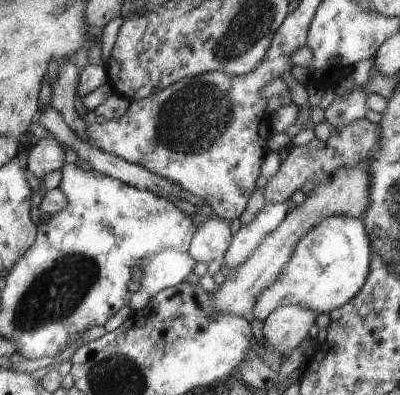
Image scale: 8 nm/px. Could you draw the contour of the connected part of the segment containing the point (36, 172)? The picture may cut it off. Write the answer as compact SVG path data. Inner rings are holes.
M43 138L29 150L27 170L40 180L64 167L65 153L64 146L55 138Z

